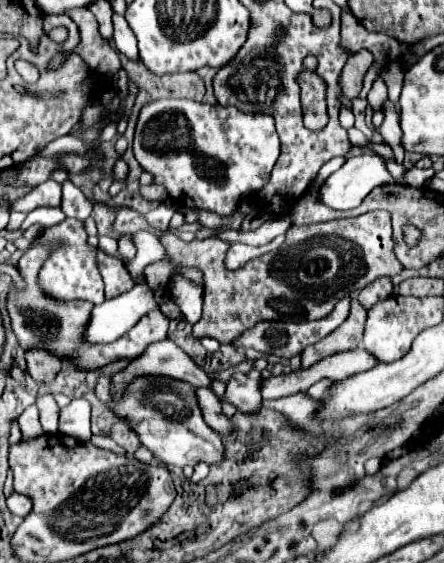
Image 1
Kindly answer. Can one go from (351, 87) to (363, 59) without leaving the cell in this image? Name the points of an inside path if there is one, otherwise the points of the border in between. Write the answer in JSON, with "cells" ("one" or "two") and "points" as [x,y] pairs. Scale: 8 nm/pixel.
{"cells":"one","points":[[352,72]]}

